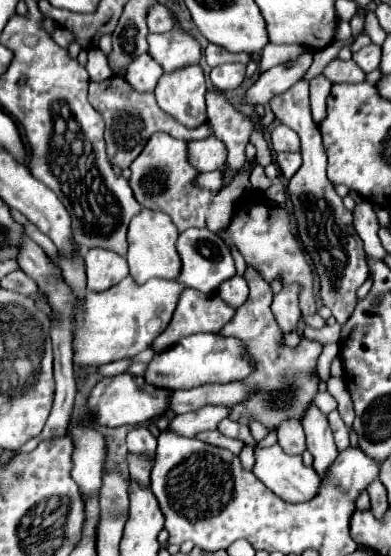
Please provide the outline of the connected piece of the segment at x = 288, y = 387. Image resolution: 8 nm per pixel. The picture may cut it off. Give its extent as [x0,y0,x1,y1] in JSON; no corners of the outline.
[219,265,321,429]

